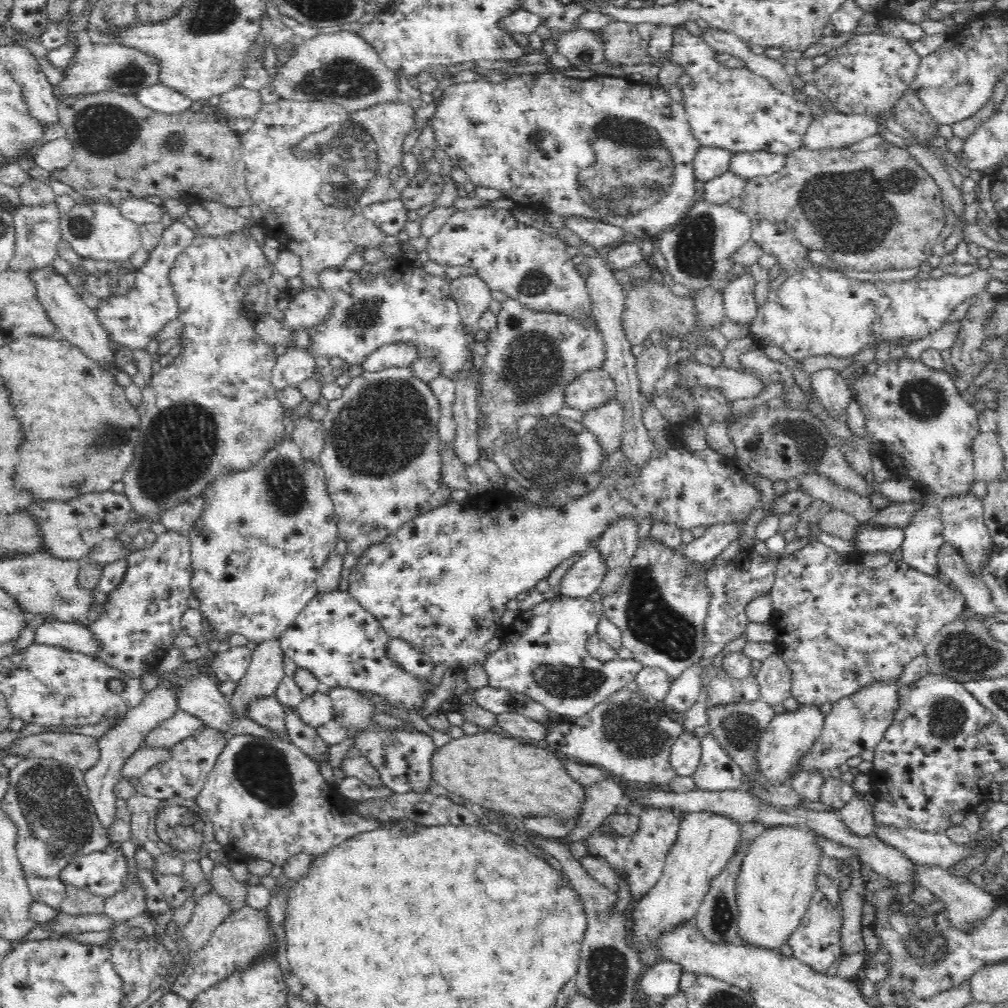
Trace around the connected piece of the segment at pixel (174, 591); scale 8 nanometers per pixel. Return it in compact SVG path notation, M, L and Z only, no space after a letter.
M175 531L159 535L158 541L145 549L133 548L127 556L127 567L118 586L108 594L108 600L96 607L98 616L85 627L95 642L92 655L104 666L128 678L142 678L148 670L156 669L166 652L173 646L178 634L184 632L181 621L184 610L188 608L188 598L193 595L191 541L188 536Z

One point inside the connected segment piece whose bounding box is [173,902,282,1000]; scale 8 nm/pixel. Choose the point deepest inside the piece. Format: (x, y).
(246, 936)

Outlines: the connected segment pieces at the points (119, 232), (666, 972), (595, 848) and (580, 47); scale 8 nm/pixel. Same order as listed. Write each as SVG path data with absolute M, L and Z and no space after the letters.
M98 201L81 206L75 205L68 214L62 213L61 227L61 237L70 241L80 257L127 264L130 256L139 248L143 248L139 225L124 218L114 205Z
M662 958L653 968L646 969L641 979L640 999L644 1002L664 1002L679 989L680 977L685 972L684 966Z
M646 808L642 809L637 829L633 833L612 832L602 824L591 827L579 842L582 842L582 846L586 846L588 855L598 856L608 864L616 876L626 880L631 900L638 900L661 877L668 854L678 840L681 822L682 815L664 809Z
M582 28L560 33L555 53L582 69L588 64L599 64L604 60L604 47L597 36L595 32Z

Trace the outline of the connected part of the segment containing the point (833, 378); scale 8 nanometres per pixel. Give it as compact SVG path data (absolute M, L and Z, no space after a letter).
M820 368L810 372L810 384L820 404L828 411L836 411L846 418L846 407L852 400L848 387L850 382L842 377L834 368Z

